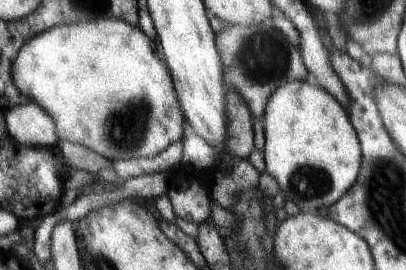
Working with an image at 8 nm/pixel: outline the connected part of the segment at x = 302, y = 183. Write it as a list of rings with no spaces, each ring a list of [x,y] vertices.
[[[312,80],[286,83],[269,99],[270,106],[265,106],[266,118],[260,118],[264,127],[266,174],[276,180],[286,200],[292,200],[303,212],[314,213],[318,208],[329,208],[356,182],[362,162],[360,141],[348,111],[333,95]]]

